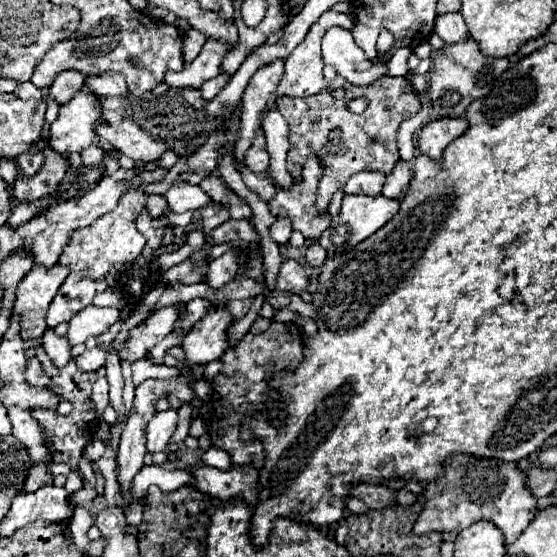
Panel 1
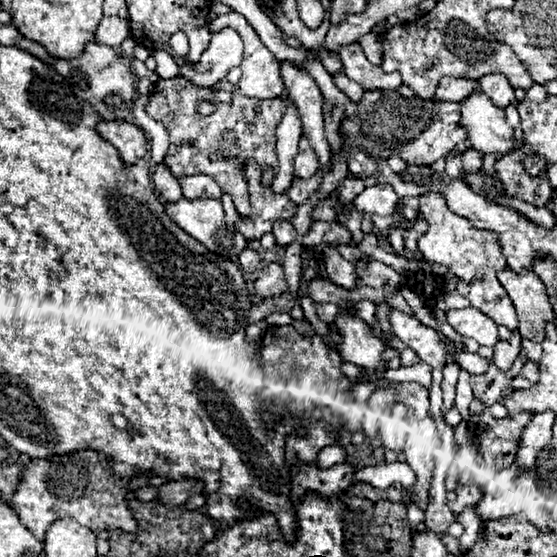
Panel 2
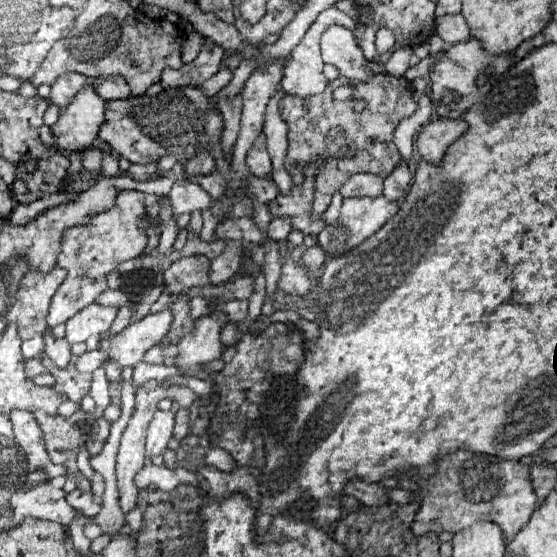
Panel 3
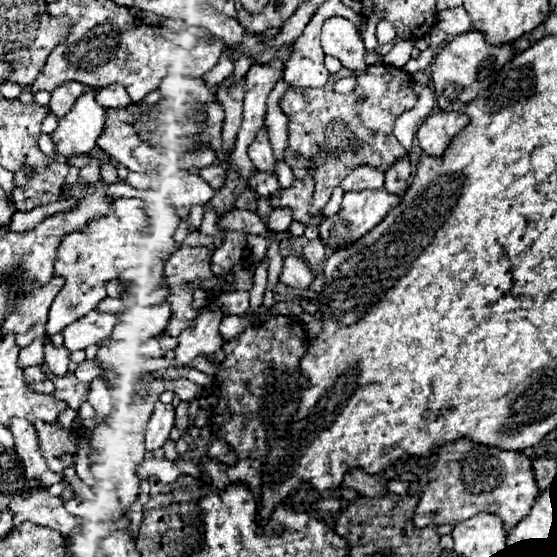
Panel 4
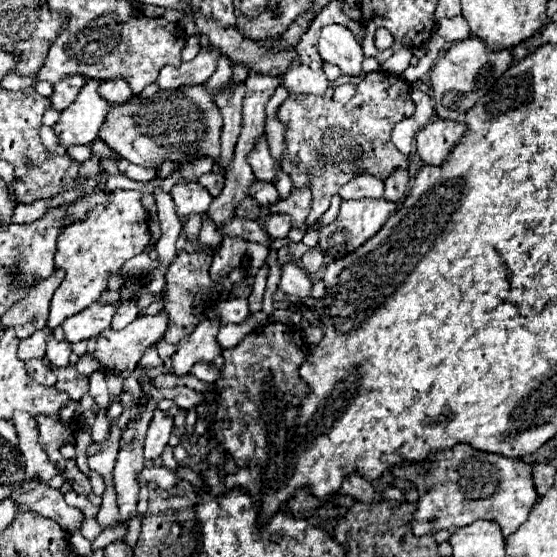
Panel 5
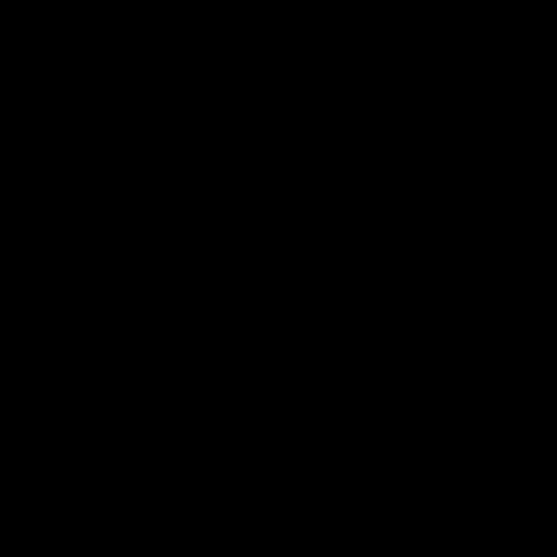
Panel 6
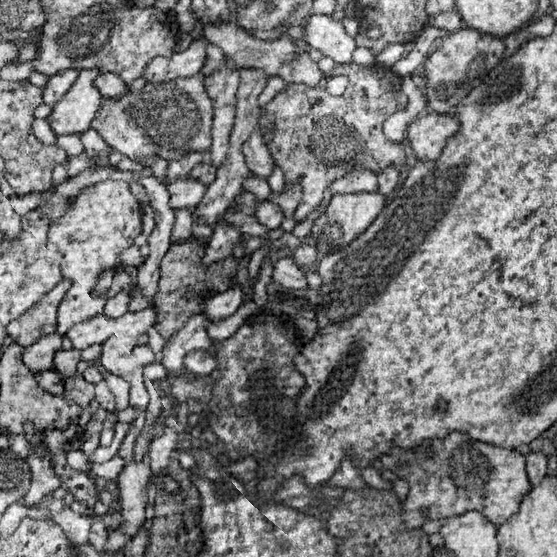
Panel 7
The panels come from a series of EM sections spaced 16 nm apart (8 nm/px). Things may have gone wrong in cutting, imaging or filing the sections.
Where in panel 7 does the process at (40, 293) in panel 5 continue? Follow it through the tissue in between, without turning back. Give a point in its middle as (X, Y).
(42, 319)

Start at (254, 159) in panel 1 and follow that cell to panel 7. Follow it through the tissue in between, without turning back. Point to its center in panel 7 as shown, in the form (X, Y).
(257, 156)

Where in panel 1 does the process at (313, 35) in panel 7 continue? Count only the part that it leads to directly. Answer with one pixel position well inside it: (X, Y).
(340, 51)

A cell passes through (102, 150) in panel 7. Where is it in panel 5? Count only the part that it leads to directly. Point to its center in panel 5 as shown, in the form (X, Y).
(99, 148)

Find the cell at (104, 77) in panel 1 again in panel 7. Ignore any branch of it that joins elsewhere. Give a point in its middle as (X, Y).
(110, 85)

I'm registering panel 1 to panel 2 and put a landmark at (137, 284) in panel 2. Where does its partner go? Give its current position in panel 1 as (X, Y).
(426, 281)

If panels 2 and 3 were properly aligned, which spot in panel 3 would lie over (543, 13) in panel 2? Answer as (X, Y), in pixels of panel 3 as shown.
(20, 10)

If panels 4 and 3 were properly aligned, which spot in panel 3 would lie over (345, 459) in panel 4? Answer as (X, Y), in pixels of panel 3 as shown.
(344, 467)

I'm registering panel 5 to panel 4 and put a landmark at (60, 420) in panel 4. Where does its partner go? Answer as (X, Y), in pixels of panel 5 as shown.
(61, 412)

